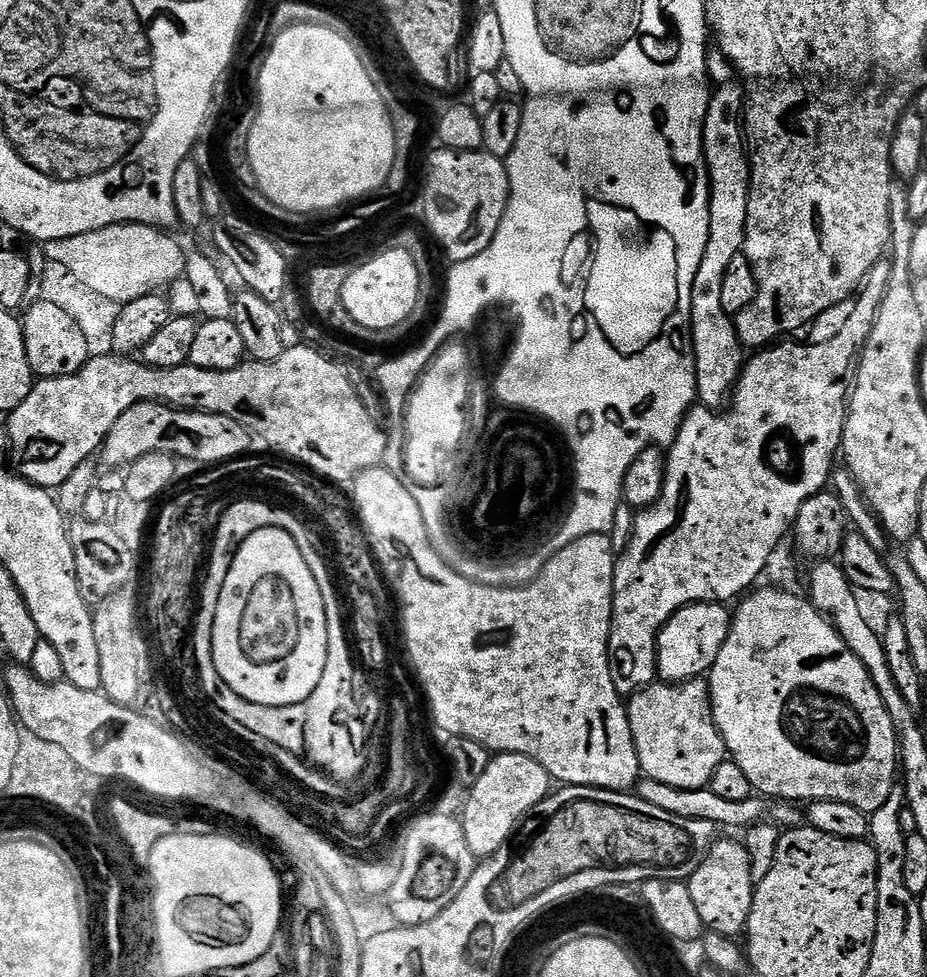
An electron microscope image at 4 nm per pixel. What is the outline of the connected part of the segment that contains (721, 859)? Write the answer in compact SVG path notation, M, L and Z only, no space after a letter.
M717 839L698 870L694 870L686 883L707 931L736 938L739 937L739 932L741 935L747 929L757 884L751 880L750 854L739 839Z

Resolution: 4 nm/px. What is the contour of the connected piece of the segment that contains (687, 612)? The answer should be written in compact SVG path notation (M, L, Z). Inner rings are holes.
M720 602L687 604L664 623L664 629L656 637L656 671L661 681L682 684L711 672L728 633L730 612L724 608L727 607Z

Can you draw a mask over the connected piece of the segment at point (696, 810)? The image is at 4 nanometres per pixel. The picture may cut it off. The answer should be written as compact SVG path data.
M647 778L641 779L637 783L634 792L642 802L650 802L650 806L658 806L658 810L678 814L678 818L710 822L721 829L740 828L740 830L747 830L752 825L767 822L781 830L787 830L801 827L806 820L806 812L803 807L787 800L768 799L760 794L753 794L749 800L743 800L742 802L726 802L726 798L718 798L718 794L714 794L711 787L675 788Z

